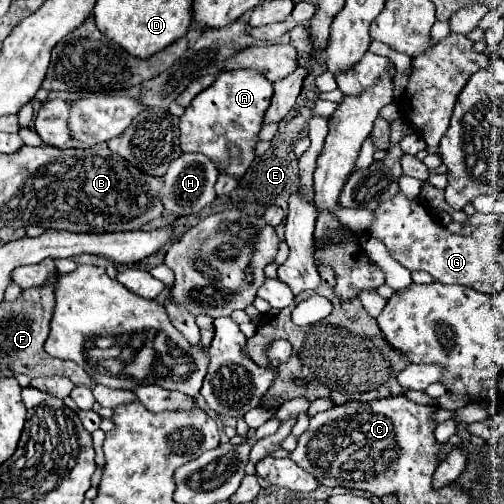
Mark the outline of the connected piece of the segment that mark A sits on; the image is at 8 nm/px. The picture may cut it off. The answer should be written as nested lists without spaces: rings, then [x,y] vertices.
[[[244,68],[222,72],[216,82],[200,92],[180,118],[180,148],[182,152],[206,154],[220,172],[242,176],[254,160],[256,134],[262,128],[264,112],[270,106],[272,84],[264,74]]]

